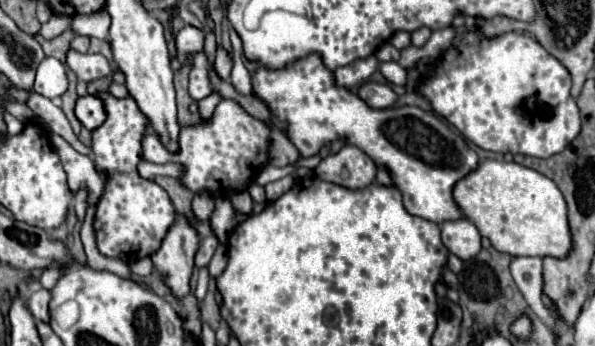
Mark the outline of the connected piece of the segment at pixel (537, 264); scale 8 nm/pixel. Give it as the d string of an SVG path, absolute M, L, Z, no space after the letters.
M530 256L514 258L510 264L510 272L512 272L512 278L514 278L516 286L520 288L524 300L532 308L532 312L536 316L540 316L540 320L548 328L554 328L554 318L542 302L542 286L544 286L542 258L530 258Z

